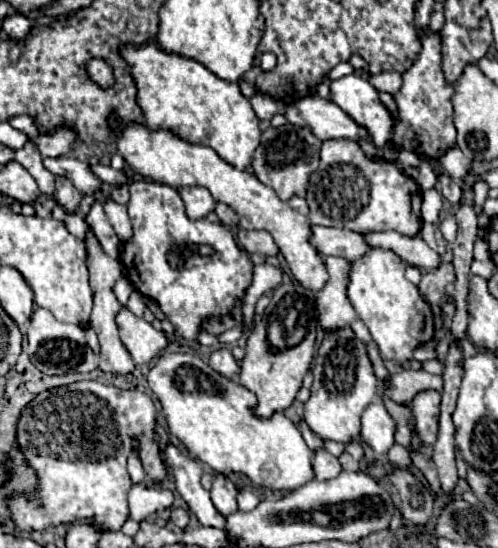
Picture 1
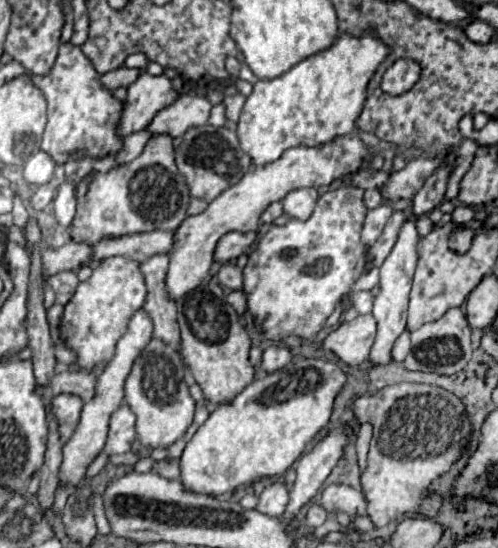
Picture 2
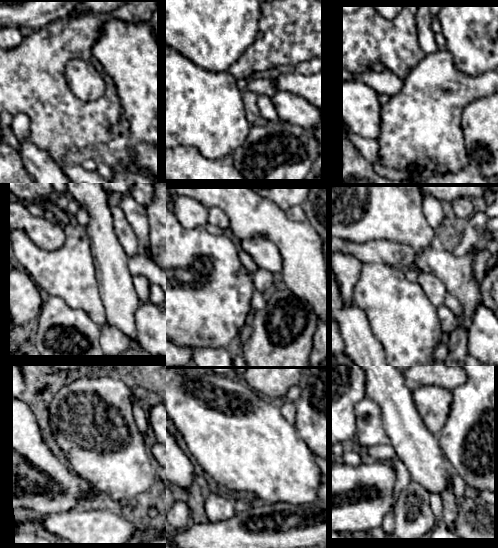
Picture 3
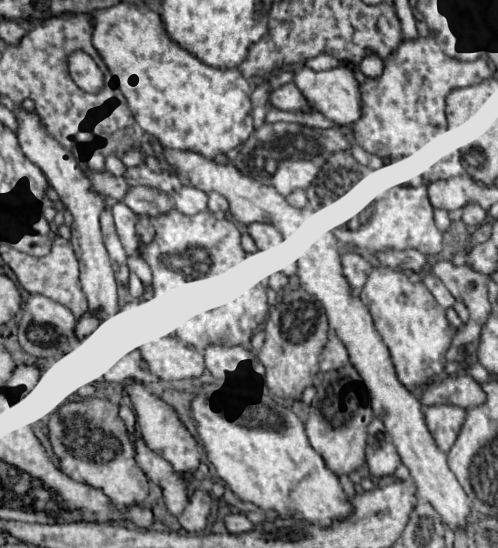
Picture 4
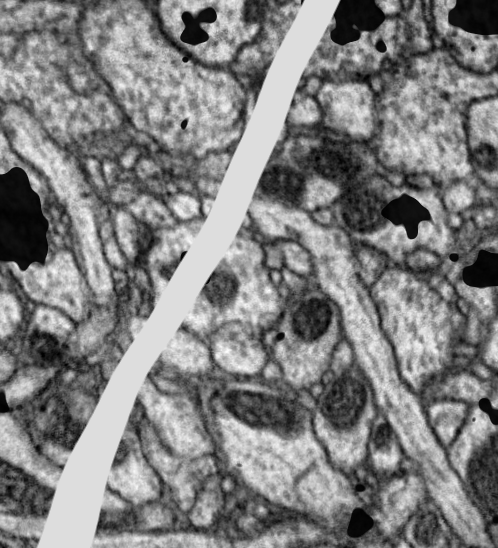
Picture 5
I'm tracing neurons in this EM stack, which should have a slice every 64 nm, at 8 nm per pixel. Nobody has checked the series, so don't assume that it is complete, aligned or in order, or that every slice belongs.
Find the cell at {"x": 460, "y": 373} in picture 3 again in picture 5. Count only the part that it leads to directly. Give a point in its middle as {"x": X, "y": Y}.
{"x": 465, "y": 386}

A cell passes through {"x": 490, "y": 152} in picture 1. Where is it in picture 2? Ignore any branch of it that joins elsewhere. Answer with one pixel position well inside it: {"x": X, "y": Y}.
{"x": 9, "y": 121}

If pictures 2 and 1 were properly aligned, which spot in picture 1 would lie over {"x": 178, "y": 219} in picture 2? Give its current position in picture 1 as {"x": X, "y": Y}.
{"x": 319, "y": 219}

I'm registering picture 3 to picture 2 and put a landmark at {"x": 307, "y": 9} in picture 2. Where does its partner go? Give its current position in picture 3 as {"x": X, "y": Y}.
{"x": 178, "y": 5}

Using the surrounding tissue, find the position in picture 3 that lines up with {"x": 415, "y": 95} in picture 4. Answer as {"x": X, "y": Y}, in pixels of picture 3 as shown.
{"x": 431, "y": 110}

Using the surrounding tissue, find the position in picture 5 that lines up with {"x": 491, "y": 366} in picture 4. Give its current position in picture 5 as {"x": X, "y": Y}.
{"x": 490, "y": 361}

